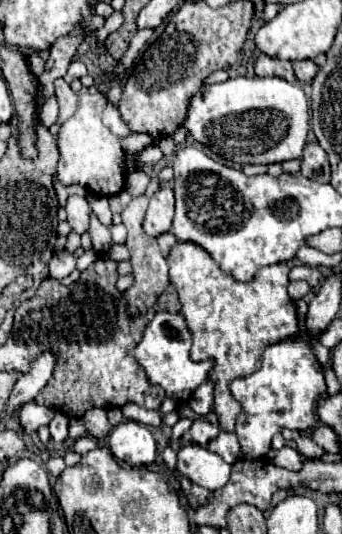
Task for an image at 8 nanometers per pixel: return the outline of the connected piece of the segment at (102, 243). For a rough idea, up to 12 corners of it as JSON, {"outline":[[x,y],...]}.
{"outline":[[94,213],[90,216],[89,235],[97,253],[111,245],[109,227],[101,225]]}

